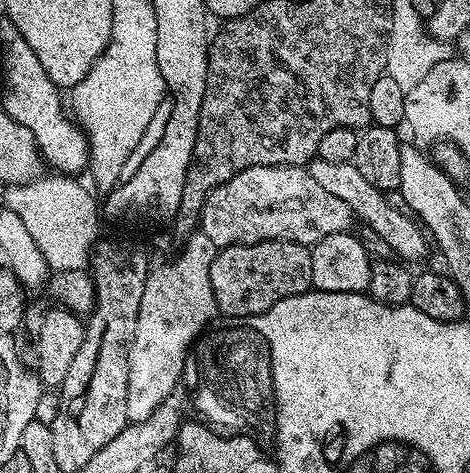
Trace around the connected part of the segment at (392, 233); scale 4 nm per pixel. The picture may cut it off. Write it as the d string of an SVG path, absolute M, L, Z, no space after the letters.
M316 156L307 162L305 168L323 190L331 192L336 199L349 203L352 214L358 220L360 217L366 228L373 230L385 243L389 243L400 262L412 263L411 261L419 261L426 255L428 234L421 228L418 220L400 206L391 204L377 187L373 187L373 183L369 183L369 179L365 179L365 175L361 175L361 171L357 171L355 164L328 163Z

